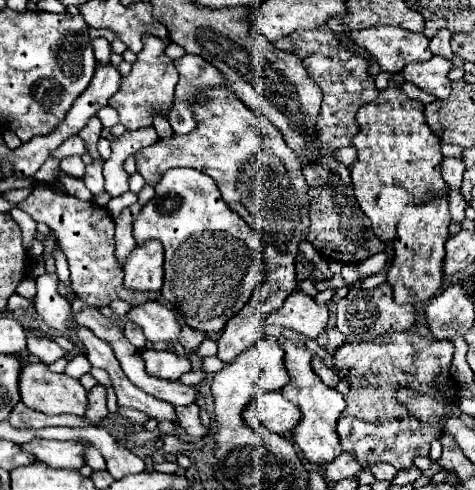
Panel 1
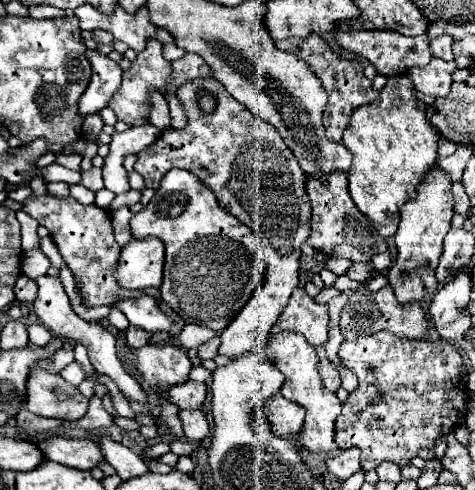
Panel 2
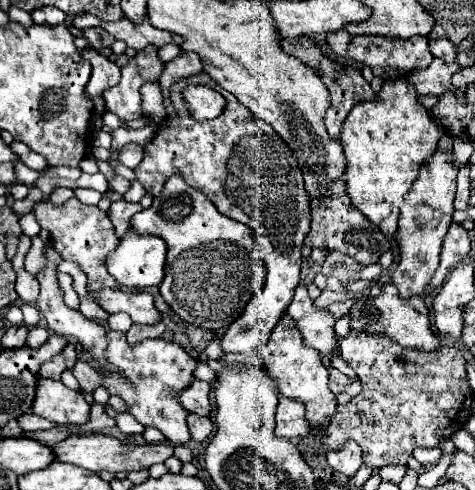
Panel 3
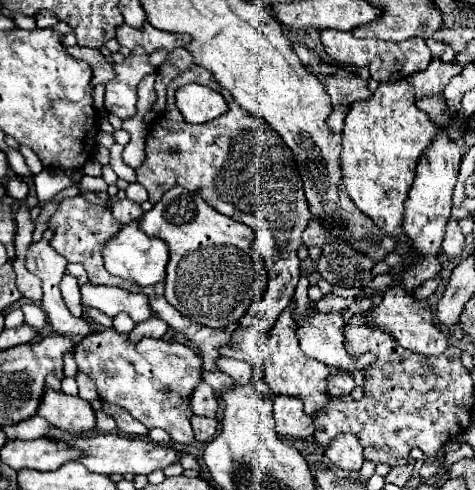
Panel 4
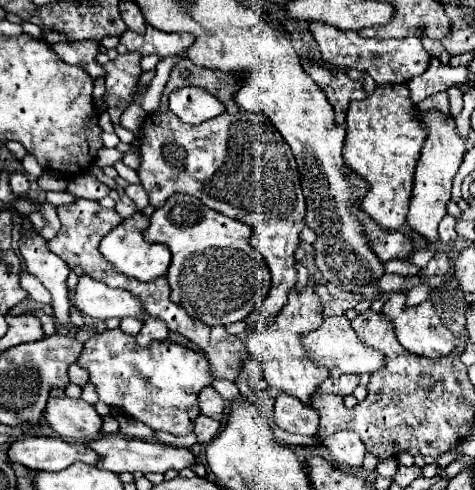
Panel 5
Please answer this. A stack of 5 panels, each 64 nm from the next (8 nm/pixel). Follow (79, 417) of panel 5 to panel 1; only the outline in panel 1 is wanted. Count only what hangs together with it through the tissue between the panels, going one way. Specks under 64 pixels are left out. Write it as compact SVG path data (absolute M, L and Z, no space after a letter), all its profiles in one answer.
M24 350L20 352L20 356L24 358L24 368L20 372L20 396L22 402L36 410L36 412L44 412L44 414L74 414L74 416L84 416L86 412L86 390L82 388L82 384L74 378L68 378L66 374L54 374L50 372L48 364L44 362L36 362L32 364L28 360L30 352Z

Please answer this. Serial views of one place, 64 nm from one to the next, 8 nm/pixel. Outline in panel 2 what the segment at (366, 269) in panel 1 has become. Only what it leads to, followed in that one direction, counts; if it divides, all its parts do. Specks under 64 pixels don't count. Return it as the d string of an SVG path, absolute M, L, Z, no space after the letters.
M388 251L380 254L376 254L371 260L372 266L375 270L384 271L388 269L392 264L391 255Z

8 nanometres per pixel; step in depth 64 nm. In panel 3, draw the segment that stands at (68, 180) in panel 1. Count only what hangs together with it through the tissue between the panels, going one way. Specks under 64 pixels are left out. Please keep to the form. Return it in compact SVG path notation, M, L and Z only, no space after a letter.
M84 188L74 189L74 194L82 203L86 205L98 205L102 198L102 195L99 192Z

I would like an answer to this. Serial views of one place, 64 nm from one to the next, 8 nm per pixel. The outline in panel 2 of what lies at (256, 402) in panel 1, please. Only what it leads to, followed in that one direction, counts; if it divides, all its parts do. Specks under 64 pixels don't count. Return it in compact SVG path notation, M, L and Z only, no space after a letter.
M276 394L272 400L268 400L266 410L270 412L272 432L280 438L296 436L300 432L300 428L304 426L304 408L300 408L296 402L286 400L280 394Z

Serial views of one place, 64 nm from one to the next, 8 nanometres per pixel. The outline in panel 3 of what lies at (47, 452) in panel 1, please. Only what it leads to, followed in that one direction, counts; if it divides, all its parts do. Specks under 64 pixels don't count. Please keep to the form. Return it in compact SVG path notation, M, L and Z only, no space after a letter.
M80 434L80 436L68 436L66 440L58 442L52 446L56 452L56 458L60 462L76 464L92 472L132 472L132 470L148 470L152 464L164 464L172 454L174 448L168 444L124 444L122 440L114 436L104 436L104 434Z

